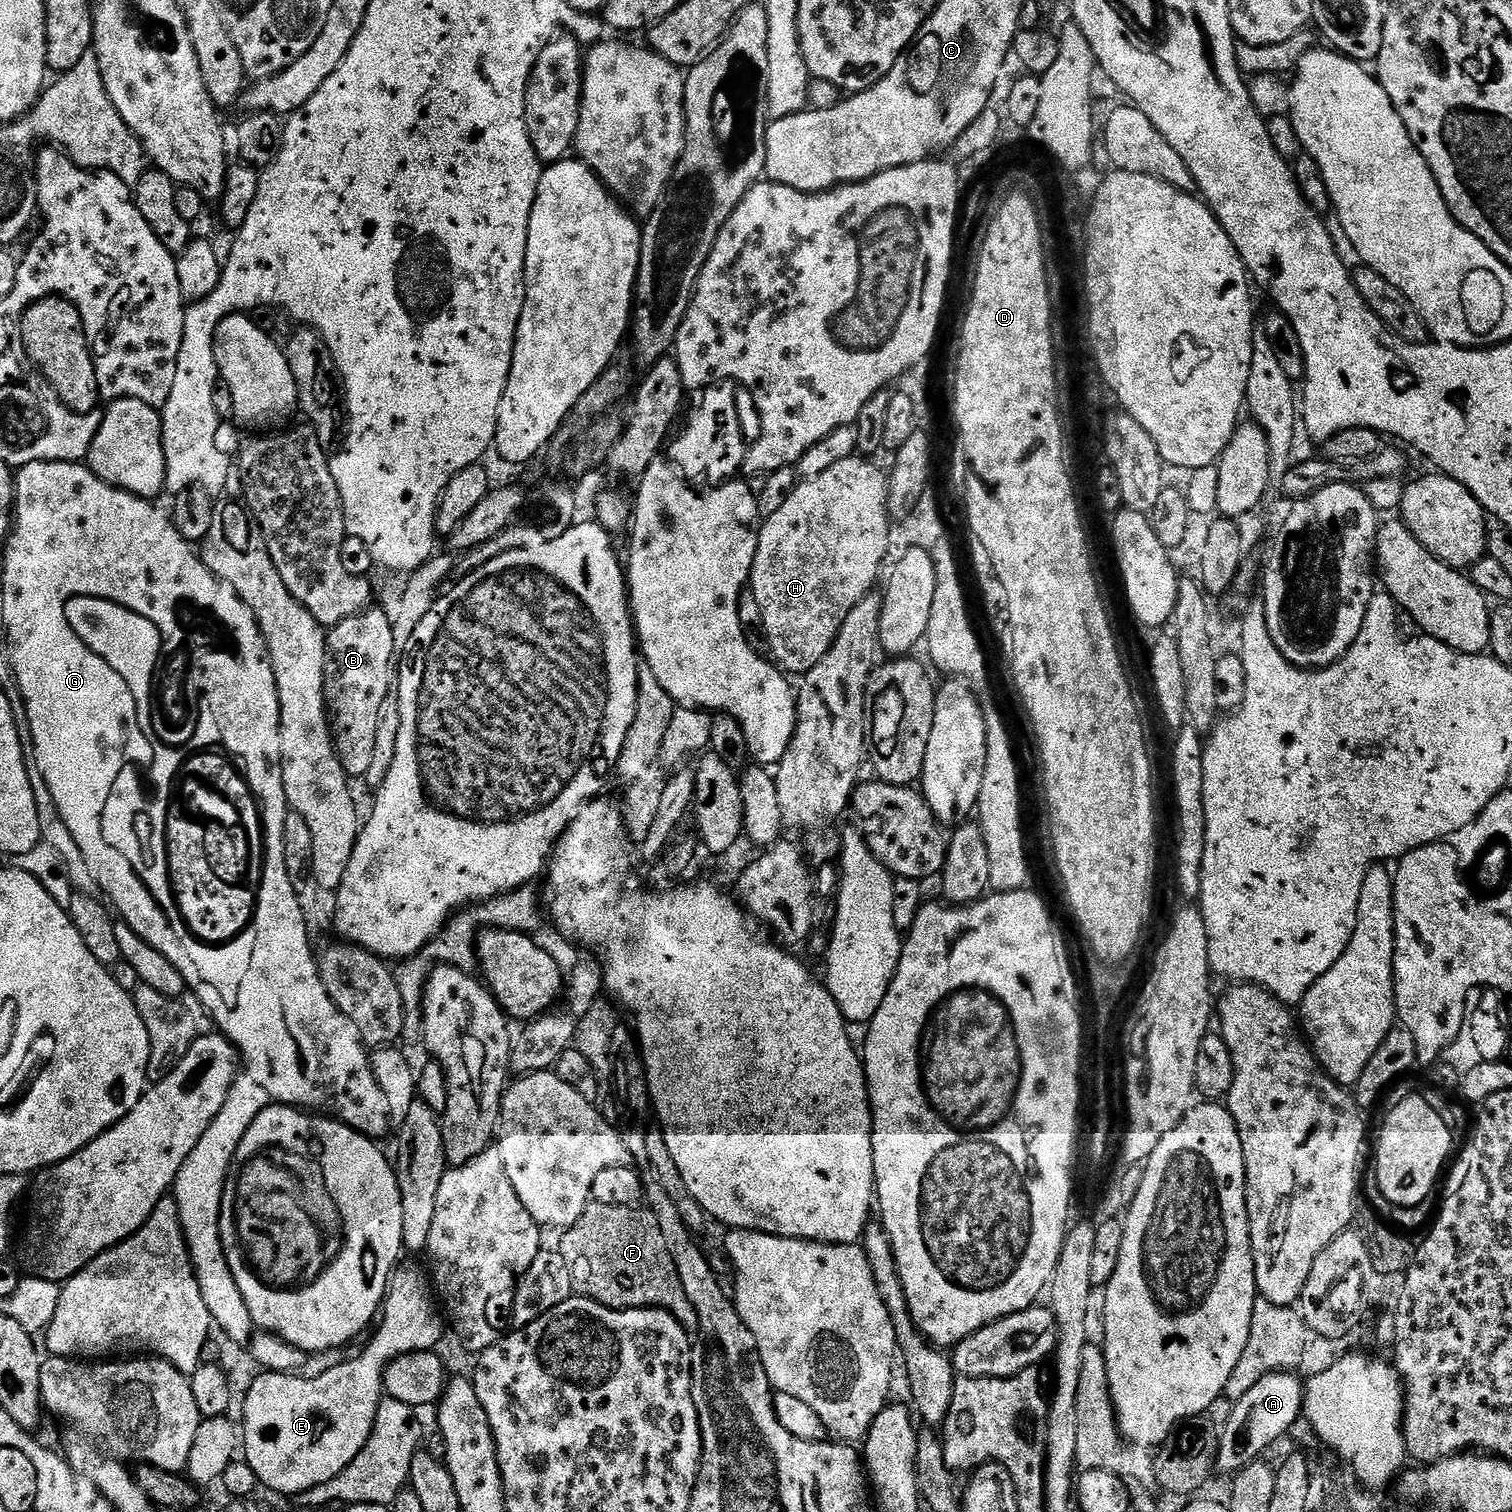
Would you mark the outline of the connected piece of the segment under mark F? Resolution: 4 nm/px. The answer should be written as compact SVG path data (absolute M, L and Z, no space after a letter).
M588 1203L582 1218L578 1218L578 1222L574 1222L574 1226L561 1235L564 1237L558 1244L558 1251L562 1254L562 1258L566 1258L566 1266L570 1266L573 1293L587 1296L590 1300L597 1300L607 1308L661 1308L663 1304L675 1302L686 1315L683 1321L685 1330L689 1334L694 1334L698 1330L698 1314L693 1297L688 1297L691 1296L689 1289L684 1288L678 1278L670 1246L666 1246L662 1226L658 1226L658 1216L655 1211L645 1208Z

